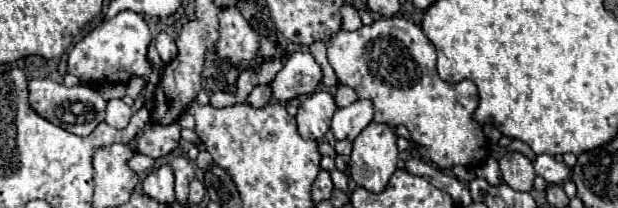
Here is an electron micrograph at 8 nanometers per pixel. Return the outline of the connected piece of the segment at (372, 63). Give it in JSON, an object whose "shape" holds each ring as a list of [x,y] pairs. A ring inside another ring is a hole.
{"shape":[[[390,17],[356,31],[338,31],[336,37],[326,43],[326,49],[328,63],[332,65],[340,85],[352,87],[358,99],[372,101],[376,123],[402,123],[410,131],[416,153],[420,157],[434,163],[442,171],[450,171],[456,165],[474,167],[488,157],[486,135],[482,127],[472,119],[472,113],[478,105],[476,85],[472,81],[460,81],[456,85],[442,81],[434,63],[434,45],[412,21],[406,21],[404,17]]]}

